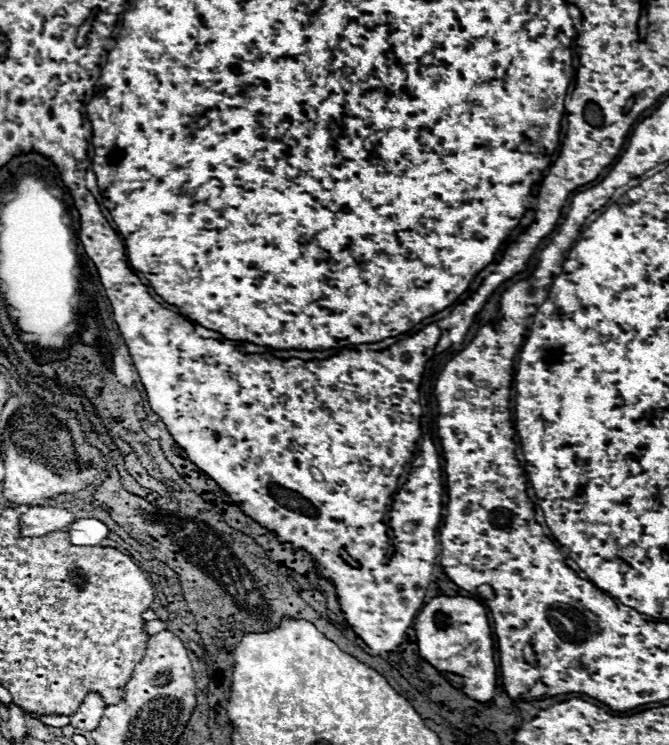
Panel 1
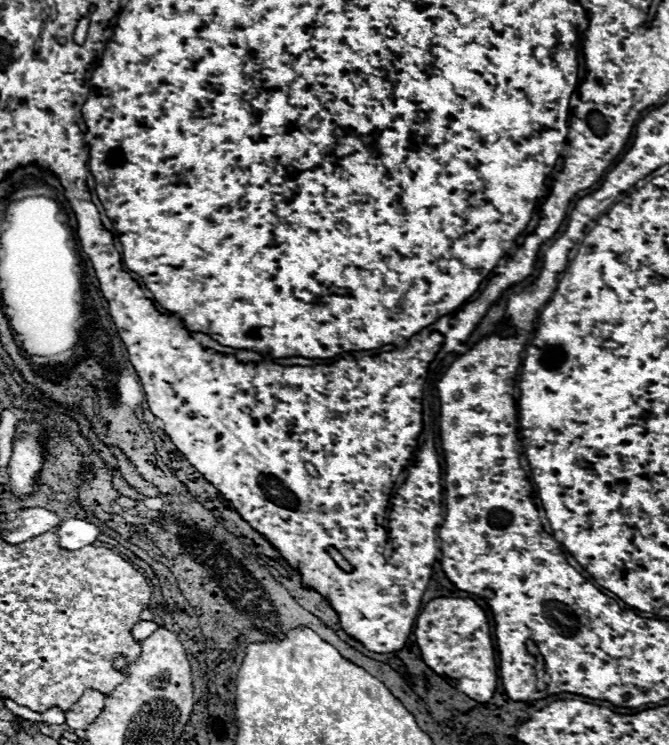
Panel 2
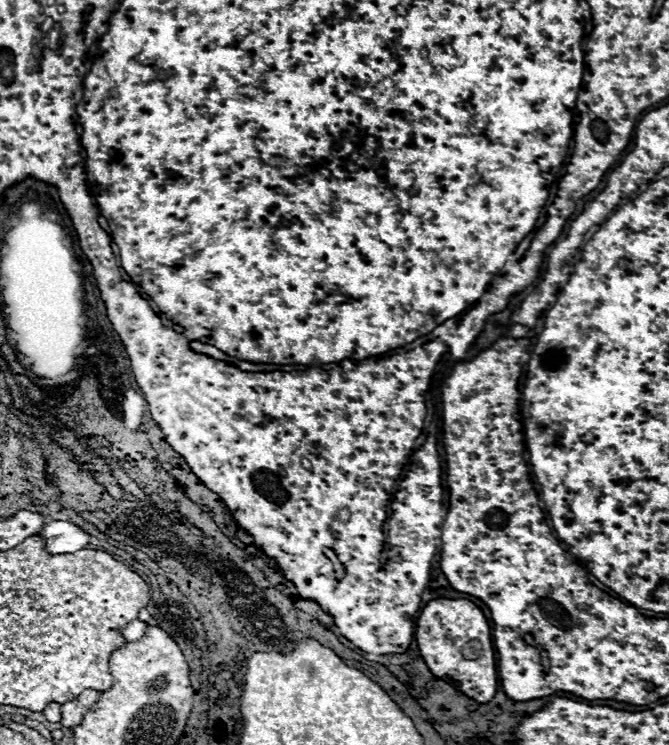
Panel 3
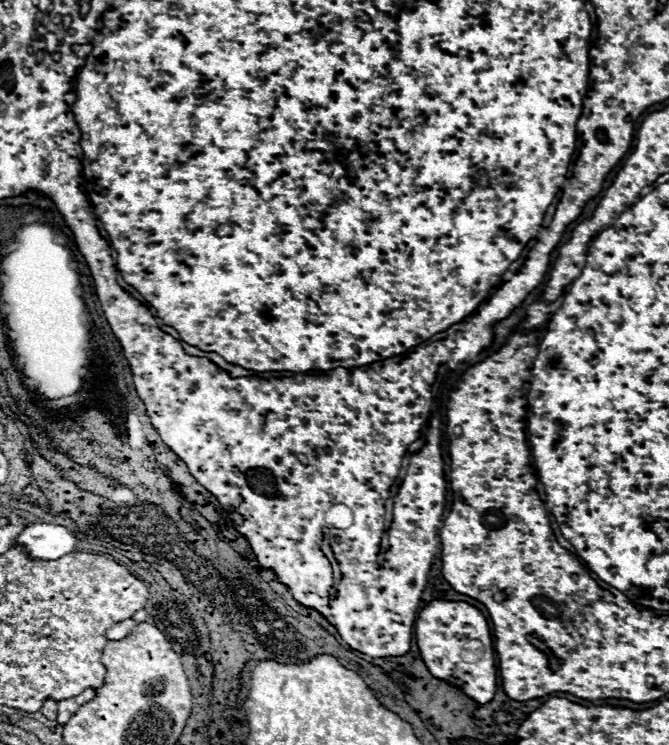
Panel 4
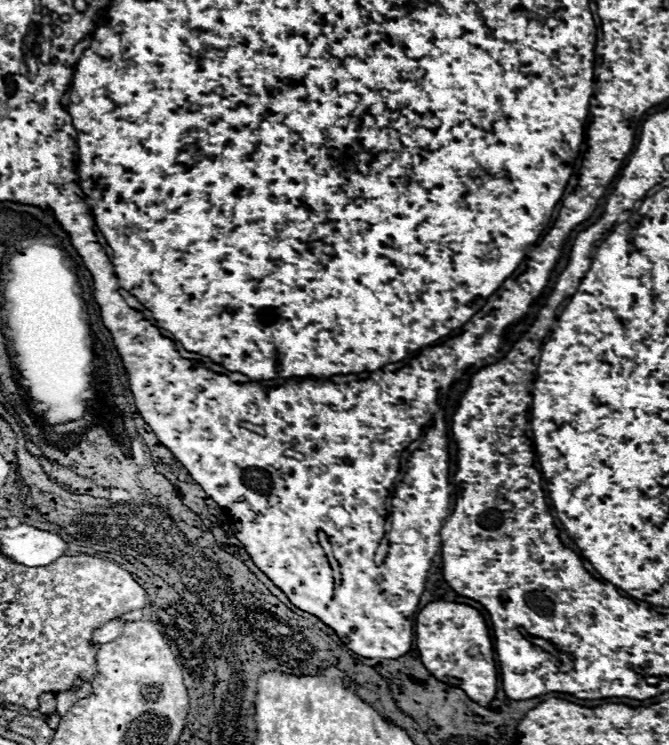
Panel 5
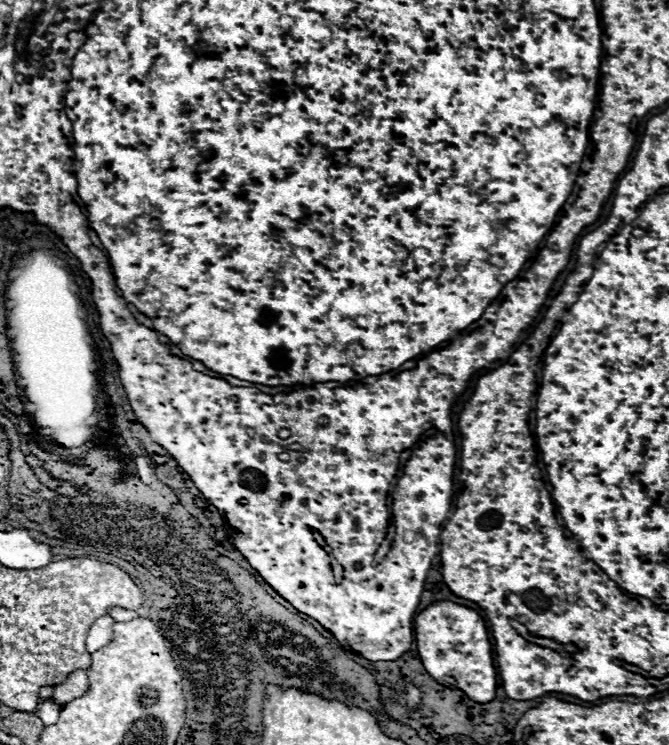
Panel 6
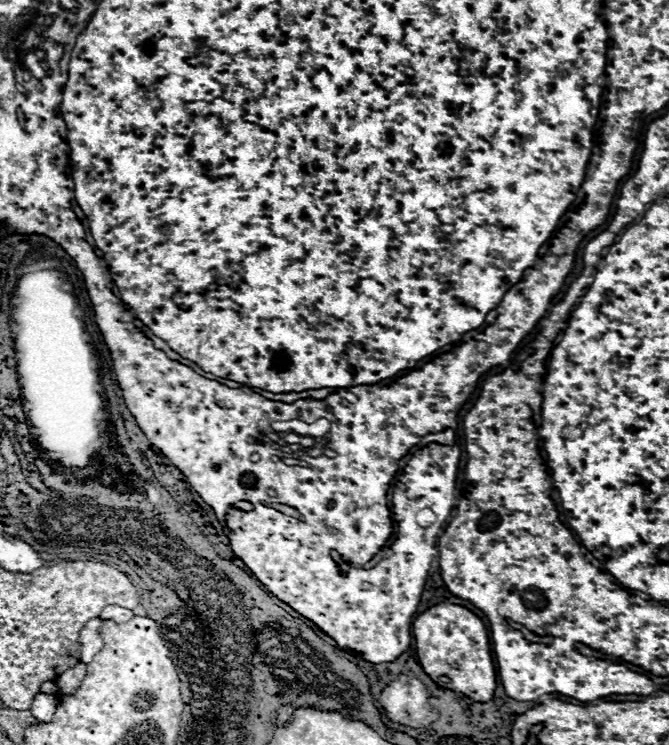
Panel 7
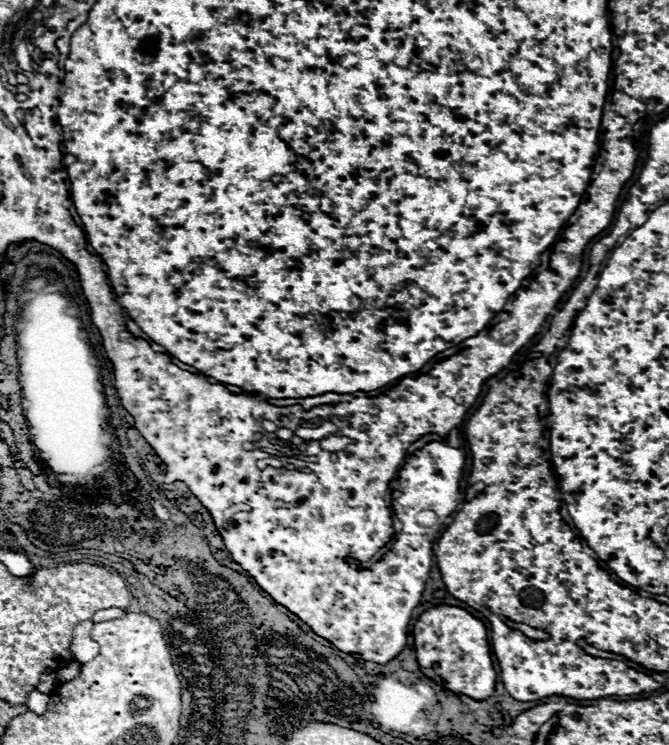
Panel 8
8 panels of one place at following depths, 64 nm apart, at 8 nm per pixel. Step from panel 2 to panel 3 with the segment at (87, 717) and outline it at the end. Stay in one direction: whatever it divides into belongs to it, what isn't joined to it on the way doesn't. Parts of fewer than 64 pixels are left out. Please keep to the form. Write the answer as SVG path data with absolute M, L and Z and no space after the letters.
M88 690L88 692L82 692L76 700L72 700L72 704L62 704L62 726L66 728L76 728L84 714L100 700L100 692L96 690Z

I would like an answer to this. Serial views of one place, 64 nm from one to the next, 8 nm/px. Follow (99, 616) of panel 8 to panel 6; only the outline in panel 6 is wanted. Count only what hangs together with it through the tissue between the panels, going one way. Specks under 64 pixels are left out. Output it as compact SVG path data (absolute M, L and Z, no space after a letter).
M113 607L108 611L109 616L111 616L116 622L127 622L139 617L138 613L134 610L124 610L120 607Z

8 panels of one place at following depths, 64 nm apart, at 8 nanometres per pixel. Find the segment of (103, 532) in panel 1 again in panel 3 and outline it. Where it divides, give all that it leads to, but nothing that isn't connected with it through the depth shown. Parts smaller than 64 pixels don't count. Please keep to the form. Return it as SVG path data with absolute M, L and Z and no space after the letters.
M54 520L54 522L46 524L40 534L48 536L48 550L52 554L76 552L76 550L84 548L92 538L84 528L80 528L68 520Z

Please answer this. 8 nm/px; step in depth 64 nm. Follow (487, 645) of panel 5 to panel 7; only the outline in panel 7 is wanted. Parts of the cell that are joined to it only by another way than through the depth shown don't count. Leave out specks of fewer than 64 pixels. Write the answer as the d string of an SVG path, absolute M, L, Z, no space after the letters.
M436 604L412 622L418 662L442 688L462 692L474 702L488 702L496 690L496 670L486 624L468 608L458 604Z

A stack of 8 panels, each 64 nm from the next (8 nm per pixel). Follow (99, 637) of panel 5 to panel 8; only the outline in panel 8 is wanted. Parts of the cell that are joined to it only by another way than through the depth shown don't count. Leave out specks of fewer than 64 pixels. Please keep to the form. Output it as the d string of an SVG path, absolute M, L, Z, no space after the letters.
M86 620L80 626L76 626L76 630L74 630L72 654L74 654L76 662L90 662L98 654L98 644L90 636L92 628L94 628L94 622Z

